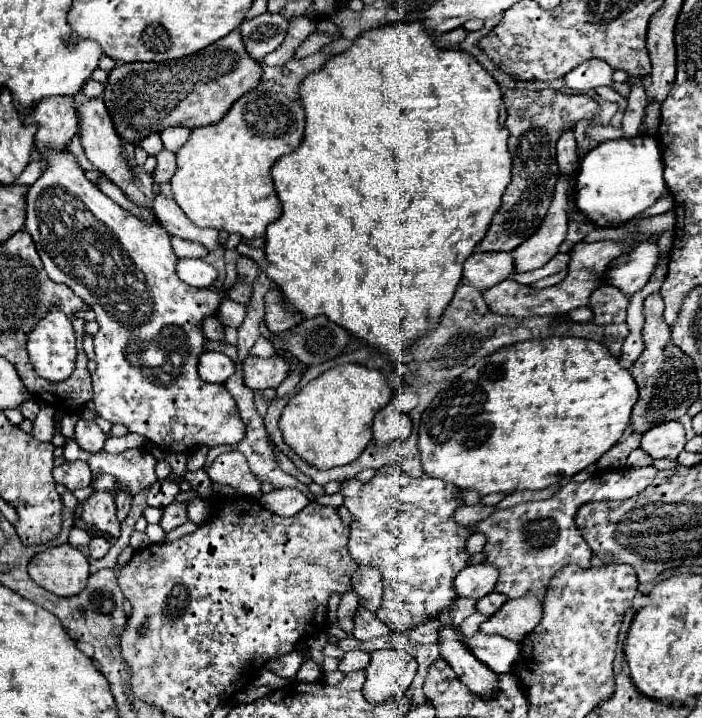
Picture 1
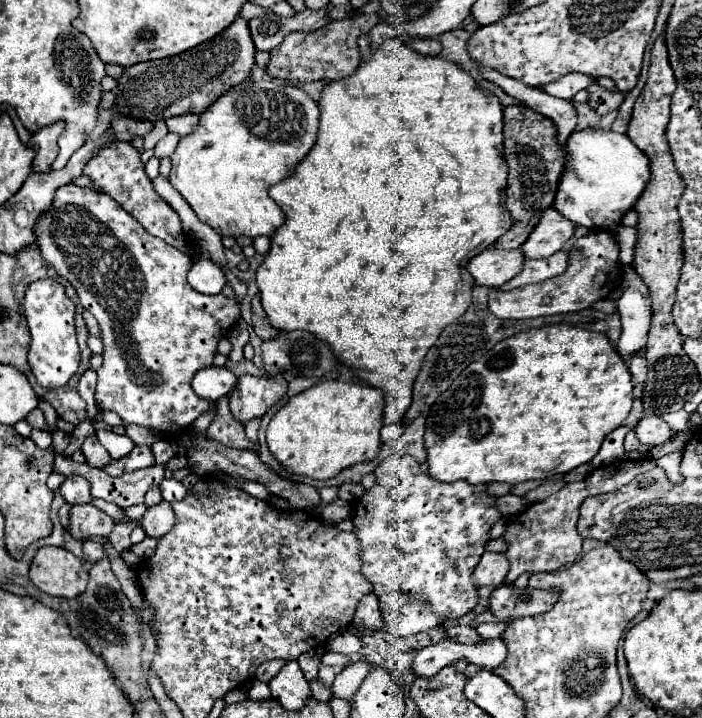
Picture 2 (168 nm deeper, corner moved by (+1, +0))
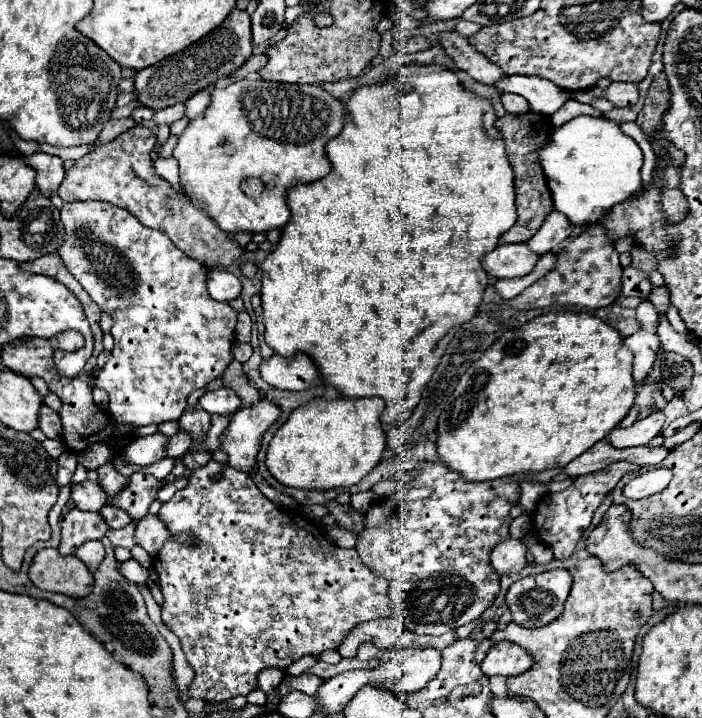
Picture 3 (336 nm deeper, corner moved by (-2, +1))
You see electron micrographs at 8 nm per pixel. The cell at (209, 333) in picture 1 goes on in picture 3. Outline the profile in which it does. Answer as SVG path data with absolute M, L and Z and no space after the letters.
M236 341L234 347L232 347L232 353L234 353L234 359L236 359L238 363L246 363L246 361L250 359L250 355L252 355L252 345L250 345L250 343L240 343L240 341Z

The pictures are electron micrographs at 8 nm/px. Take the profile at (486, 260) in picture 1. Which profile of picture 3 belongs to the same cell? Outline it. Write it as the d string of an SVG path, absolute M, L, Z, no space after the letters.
M514 243L514 245L498 245L492 253L484 257L484 269L496 277L524 277L532 271L532 267L538 263L540 255L532 253L532 249L526 243Z

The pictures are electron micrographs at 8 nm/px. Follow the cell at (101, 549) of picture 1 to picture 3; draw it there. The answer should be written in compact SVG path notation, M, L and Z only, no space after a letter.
M88 541L88 543L80 545L80 549L76 549L76 557L90 571L94 571L102 563L102 559L104 559L104 545L100 541Z

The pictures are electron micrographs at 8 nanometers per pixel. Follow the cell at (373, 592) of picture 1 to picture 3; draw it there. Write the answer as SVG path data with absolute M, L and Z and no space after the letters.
M380 619L380 621L368 621L364 625L358 625L352 629L350 637L344 641L344 645L338 649L342 657L356 657L358 647L362 643L372 643L378 649L388 649L398 643L400 633L404 633L406 627L400 619Z

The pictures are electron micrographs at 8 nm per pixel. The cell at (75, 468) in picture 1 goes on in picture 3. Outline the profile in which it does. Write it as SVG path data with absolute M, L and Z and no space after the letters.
M82 481L80 485L72 485L72 499L82 511L100 511L106 505L106 493L96 481Z

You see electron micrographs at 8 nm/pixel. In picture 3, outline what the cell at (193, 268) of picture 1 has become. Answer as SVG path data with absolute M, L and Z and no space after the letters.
M214 269L208 275L208 293L212 299L228 303L232 299L238 299L242 293L240 279L224 269Z

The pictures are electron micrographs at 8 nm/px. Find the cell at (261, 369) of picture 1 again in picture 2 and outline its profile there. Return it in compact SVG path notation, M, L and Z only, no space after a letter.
M243 374L237 378L237 386L233 390L233 394L229 396L231 402L231 410L233 416L239 418L239 422L247 422L255 416L263 416L283 394L287 392L287 380L283 374L275 374L275 376L253 376L253 374Z

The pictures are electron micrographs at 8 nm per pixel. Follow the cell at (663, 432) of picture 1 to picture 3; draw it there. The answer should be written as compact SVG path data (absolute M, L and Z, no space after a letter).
M652 413L644 419L638 419L632 427L628 429L614 429L610 431L608 439L616 449L624 449L624 447L636 447L636 445L646 445L650 443L656 435L660 435L664 427L664 413Z

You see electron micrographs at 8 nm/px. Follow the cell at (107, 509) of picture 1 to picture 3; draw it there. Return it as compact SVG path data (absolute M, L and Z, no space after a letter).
M70 509L60 517L62 541L58 551L64 555L72 555L82 543L92 539L102 539L108 531L108 525L98 513L86 513L80 509Z

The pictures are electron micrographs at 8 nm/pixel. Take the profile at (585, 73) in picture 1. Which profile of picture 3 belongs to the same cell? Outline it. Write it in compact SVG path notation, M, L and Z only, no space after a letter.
M512 75L512 77L500 79L498 83L494 83L494 87L500 93L514 93L524 97L528 101L530 111L542 113L542 115L556 113L570 99L570 91L556 89L556 85L540 77Z

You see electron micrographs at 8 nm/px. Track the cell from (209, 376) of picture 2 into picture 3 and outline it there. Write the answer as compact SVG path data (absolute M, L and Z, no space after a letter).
M220 387L216 391L208 391L200 397L200 405L204 411L212 413L212 415L234 415L240 407L242 407L242 401L240 397L228 389L228 387Z

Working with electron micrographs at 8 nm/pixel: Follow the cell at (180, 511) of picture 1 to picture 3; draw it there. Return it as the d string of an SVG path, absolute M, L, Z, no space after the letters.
M156 515L144 517L144 521L136 523L134 541L150 555L156 557L156 553L162 549L164 541L168 539L168 529L164 529L164 523Z

